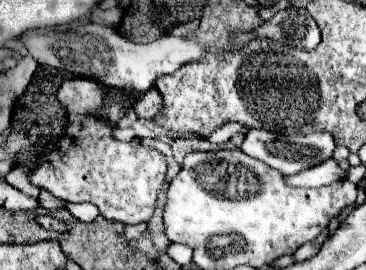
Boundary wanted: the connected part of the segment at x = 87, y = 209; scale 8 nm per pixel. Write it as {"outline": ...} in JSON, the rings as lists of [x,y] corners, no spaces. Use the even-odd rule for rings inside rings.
{"outline":[[[83,202],[83,204],[67,203],[67,210],[81,222],[93,222],[99,216],[99,210],[89,202]]]}

